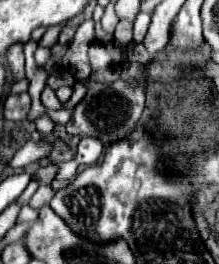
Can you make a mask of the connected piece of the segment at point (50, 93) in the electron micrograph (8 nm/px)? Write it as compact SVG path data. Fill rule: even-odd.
M46 86L40 94L40 102L46 106L46 108L52 108L52 110L60 110L62 108L62 102L56 98L54 90L50 86Z

